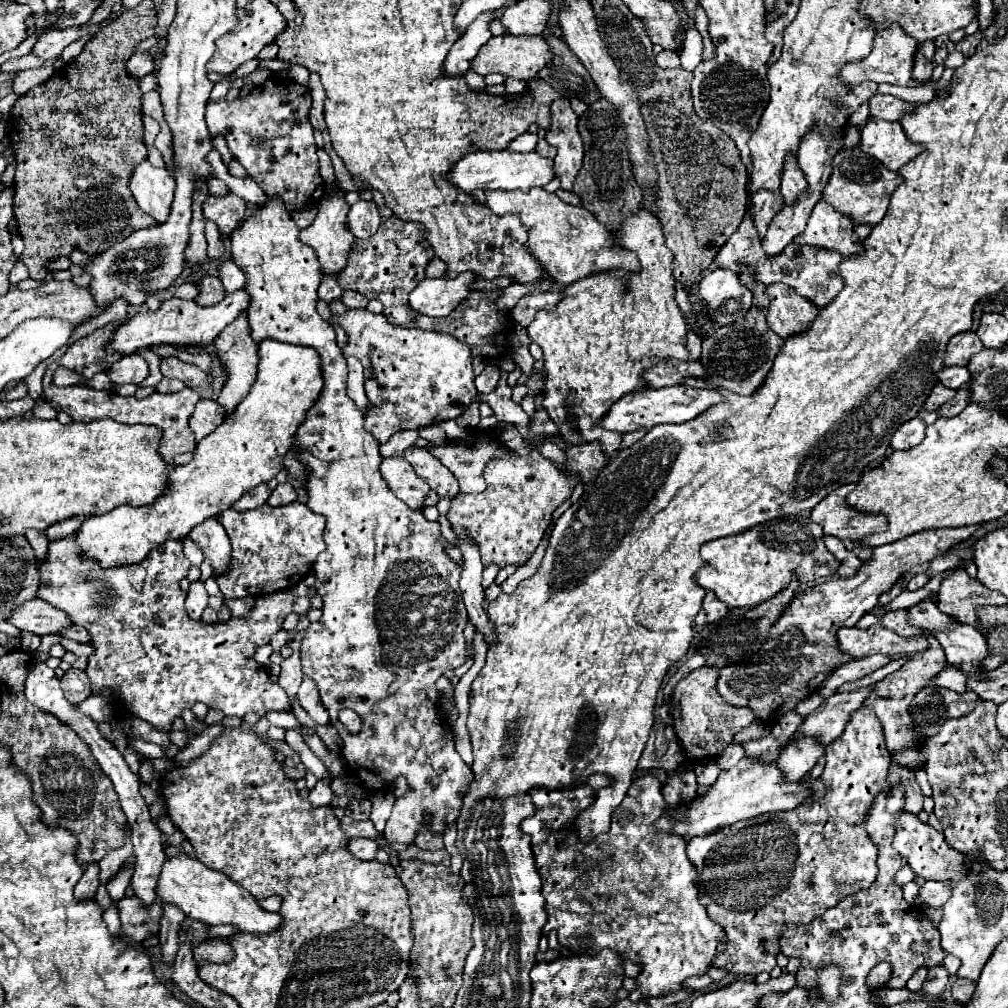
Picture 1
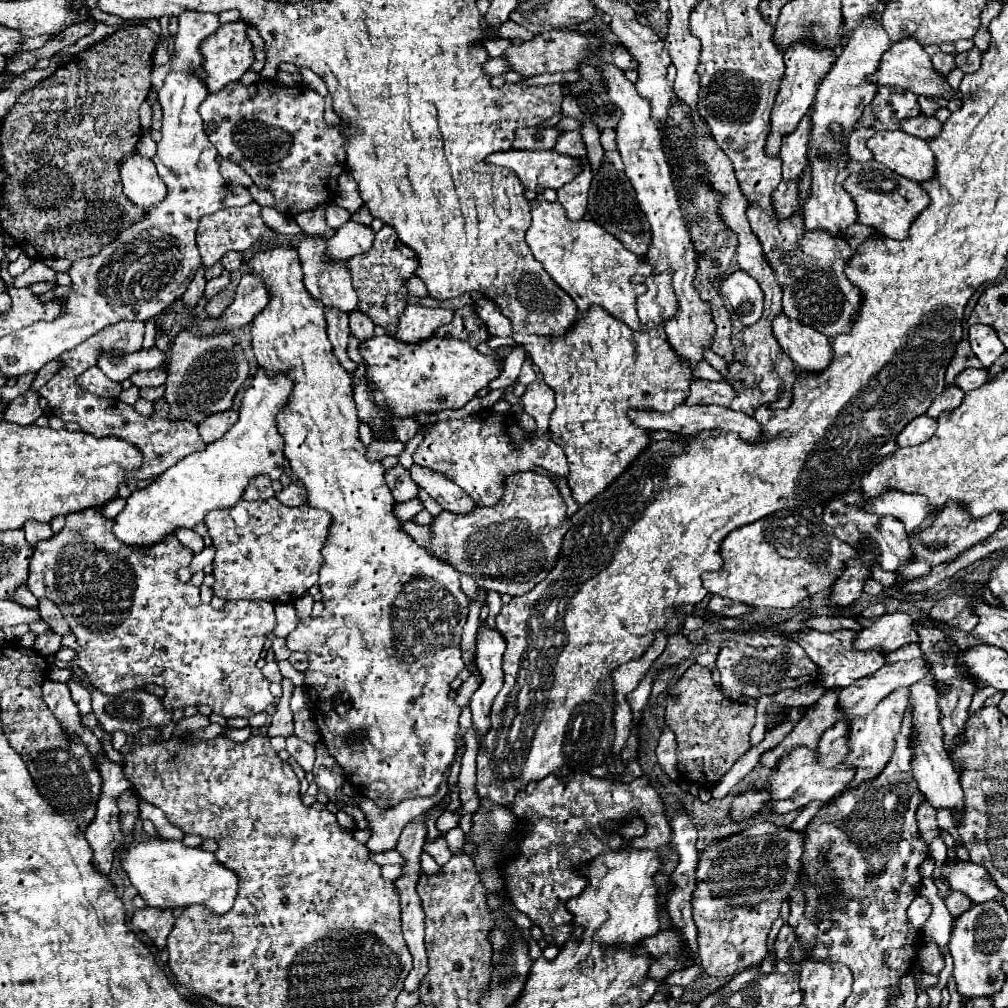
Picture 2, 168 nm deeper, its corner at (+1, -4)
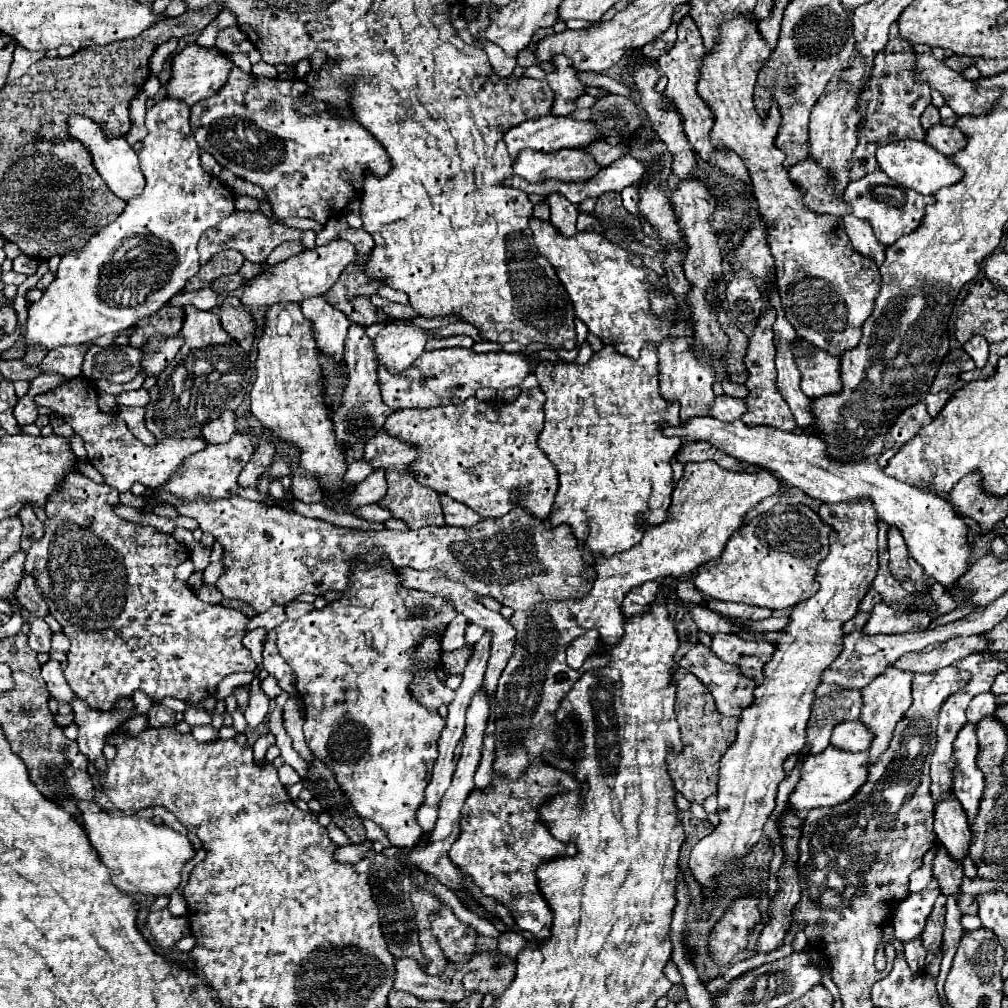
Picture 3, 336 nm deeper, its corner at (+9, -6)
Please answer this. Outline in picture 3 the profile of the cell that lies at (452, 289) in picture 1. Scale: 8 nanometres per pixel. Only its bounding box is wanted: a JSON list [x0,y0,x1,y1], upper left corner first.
[373,322,429,374]

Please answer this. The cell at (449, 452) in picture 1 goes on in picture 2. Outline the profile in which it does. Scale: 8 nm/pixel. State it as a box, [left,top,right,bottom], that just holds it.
[413,380,569,506]

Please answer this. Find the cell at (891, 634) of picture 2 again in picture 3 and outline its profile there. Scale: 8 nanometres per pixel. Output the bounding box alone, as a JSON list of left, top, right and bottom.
[863,602,931,634]

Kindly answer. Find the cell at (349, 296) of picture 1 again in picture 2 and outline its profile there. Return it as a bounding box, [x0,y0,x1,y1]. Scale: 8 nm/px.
[349,310,375,340]

